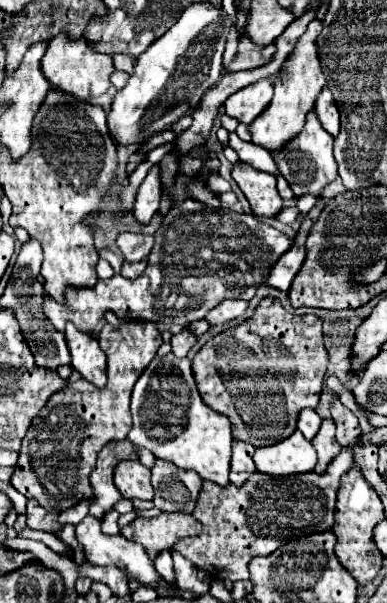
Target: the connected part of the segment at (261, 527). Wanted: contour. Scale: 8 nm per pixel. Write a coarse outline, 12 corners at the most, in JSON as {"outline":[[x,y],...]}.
{"outline":[[343,447],[323,475],[203,481],[203,529],[175,551],[211,579],[333,527]]}

